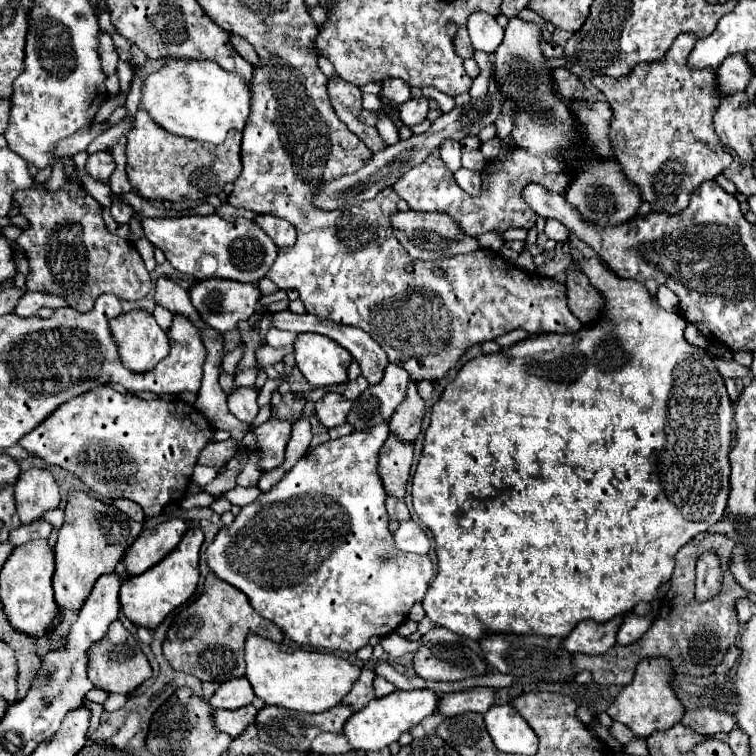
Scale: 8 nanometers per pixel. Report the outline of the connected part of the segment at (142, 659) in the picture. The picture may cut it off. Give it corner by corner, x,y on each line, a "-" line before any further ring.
114,621
110,625
110,631
106,633
106,637
92,647
90,651
90,681
94,683
94,687
100,687
108,693
124,693
128,695
130,691
134,691
138,685
142,685
150,675
152,675
152,667
146,659
146,655
140,649
140,643
134,639
134,635
124,629
122,621

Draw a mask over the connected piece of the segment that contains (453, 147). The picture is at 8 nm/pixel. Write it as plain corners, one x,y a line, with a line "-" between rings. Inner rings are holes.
452,139
442,141
440,157
452,173
454,173
454,169
460,169
460,141
452,141

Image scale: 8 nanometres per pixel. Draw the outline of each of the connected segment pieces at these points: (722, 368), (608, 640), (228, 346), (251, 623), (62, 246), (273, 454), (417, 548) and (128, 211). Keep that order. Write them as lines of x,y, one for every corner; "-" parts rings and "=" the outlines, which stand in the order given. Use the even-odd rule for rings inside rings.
712,355
712,359
714,359
714,363
716,363
718,373
720,373
724,379
726,379
726,377
740,379
740,377
744,377
744,375
746,375
746,367
744,367
744,365
740,365
740,363
736,363
734,359
726,361
726,359
720,359
718,355
=
622,615
614,617
608,623
596,623
596,621
582,621
578,623
572,633
562,641
562,649
566,653
606,653
616,643
616,633
622,623
=
238,329
226,332
224,338
224,351
226,353
233,351
241,343
241,335
=
214,573
206,575
202,595
192,601
188,607
180,607
172,613
172,623
164,639
164,657
166,661
184,673
198,677
200,681
222,683
234,677
244,675
244,639
248,633
268,637
274,643
282,643
282,631
272,623
260,617
248,597
226,581
218,579
=
64,157
62,165
62,189
48,191
44,185
34,185
14,193
20,213
30,221
30,227
16,239
30,261
26,287
30,291
64,295
70,307
78,311
90,311
94,301
104,293
112,293
120,299
146,297
152,289
152,279
140,253
130,241
108,233
102,221
102,205
72,179
76,171
74,159
=
270,419
264,425
254,427
252,433
256,435
254,449
260,453
260,471
280,467
284,463
284,449
292,433
292,423
284,419
=
408,519
402,521
394,533
394,549
400,553
428,553
430,541
418,523
=
118,199
118,201
114,201
114,203
112,203
110,213
112,213
112,217
114,217
114,221
116,221
116,223
128,223
128,221
130,221
130,217
134,215
134,209
132,209
126,201

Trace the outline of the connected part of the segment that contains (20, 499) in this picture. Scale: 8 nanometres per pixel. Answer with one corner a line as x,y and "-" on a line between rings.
28,469
18,479
18,485
14,485
16,491
16,509
24,525
30,525
46,511
58,509
60,503
60,491
54,483
54,477
48,469

